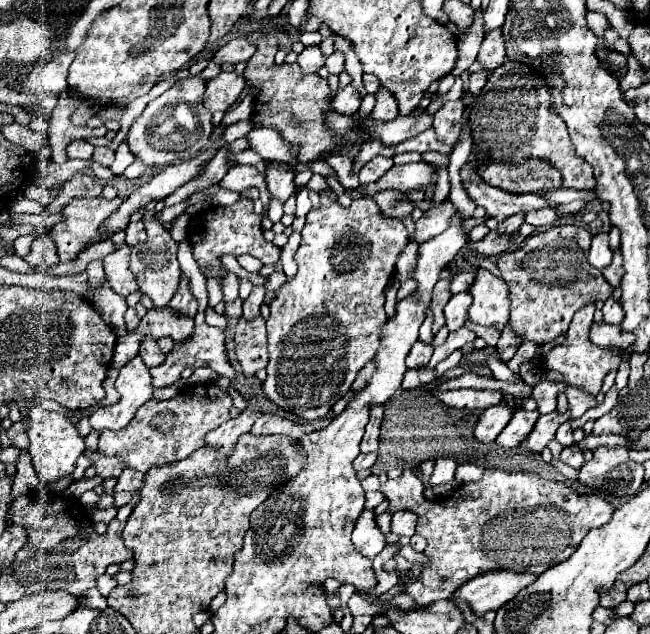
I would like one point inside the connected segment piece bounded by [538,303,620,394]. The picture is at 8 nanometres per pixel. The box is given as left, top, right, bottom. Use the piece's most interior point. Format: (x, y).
(582, 364)

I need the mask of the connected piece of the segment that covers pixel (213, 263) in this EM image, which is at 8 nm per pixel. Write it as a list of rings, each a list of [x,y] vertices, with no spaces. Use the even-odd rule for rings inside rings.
[[[239,199],[234,206],[210,206],[198,216],[192,218],[192,228],[188,230],[188,238],[192,242],[192,254],[200,264],[200,270],[206,276],[220,276],[222,266],[218,258],[222,254],[250,254],[258,258],[262,264],[276,264],[280,258],[280,248],[271,242],[266,242],[262,236],[262,216],[256,216],[253,210],[253,200]]]

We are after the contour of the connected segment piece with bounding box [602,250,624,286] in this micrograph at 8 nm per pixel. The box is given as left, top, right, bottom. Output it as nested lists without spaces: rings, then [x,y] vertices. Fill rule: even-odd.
[[[614,250],[614,258],[612,258],[612,262],[602,270],[602,274],[604,274],[604,278],[606,278],[612,286],[618,286],[618,284],[620,284],[620,278],[622,278],[622,274],[624,274],[620,250]]]

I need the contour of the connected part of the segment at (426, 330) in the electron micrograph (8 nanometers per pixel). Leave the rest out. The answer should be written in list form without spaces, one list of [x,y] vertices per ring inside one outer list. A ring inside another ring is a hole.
[[[428,310],[426,318],[424,318],[422,326],[420,326],[420,340],[432,344],[432,338],[434,338],[434,334],[432,334],[432,310]]]

